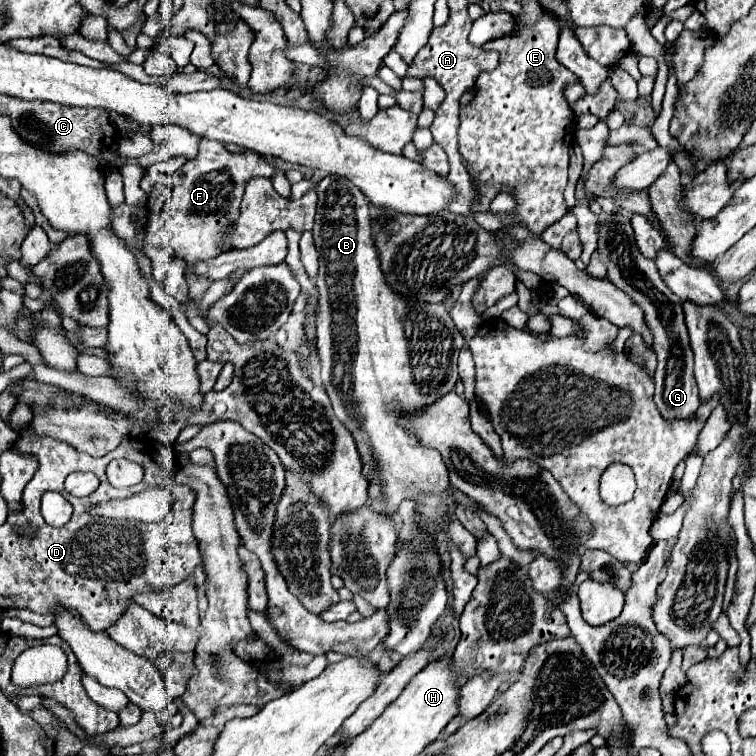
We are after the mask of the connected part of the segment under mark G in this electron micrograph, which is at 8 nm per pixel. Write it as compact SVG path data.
M626 212L618 214L614 220L600 224L600 238L598 238L598 252L602 262L608 268L608 280L612 280L620 290L624 290L646 314L646 324L654 332L654 352L658 356L658 368L654 374L654 402L662 418L666 420L690 420L696 416L700 406L698 386L694 380L694 354L690 350L688 332L684 324L684 310L682 302L674 292L664 284L658 274L658 268L652 260L646 260L634 240L634 230Z

